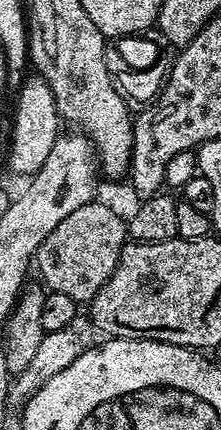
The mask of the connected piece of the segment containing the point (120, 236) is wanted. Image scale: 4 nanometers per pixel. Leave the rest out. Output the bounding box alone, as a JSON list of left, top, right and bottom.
[34,200,128,303]

